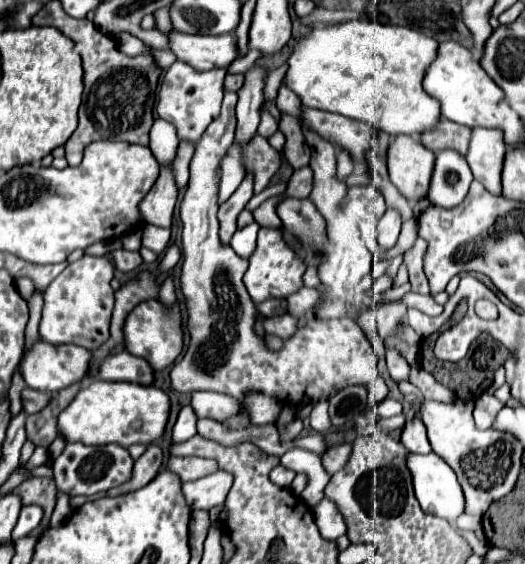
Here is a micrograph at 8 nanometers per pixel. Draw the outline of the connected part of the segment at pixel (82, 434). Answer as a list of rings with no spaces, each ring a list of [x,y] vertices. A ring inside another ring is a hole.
[[[94,379],[86,387],[82,387],[76,397],[70,401],[66,409],[58,415],[58,433],[68,441],[82,441],[86,445],[108,445],[118,443],[122,447],[130,447],[134,443],[152,443],[156,441],[166,427],[170,413],[168,395],[154,385],[134,385],[134,383],[118,383],[118,381],[102,381]],[[140,419],[142,429],[134,431],[132,421]]]

